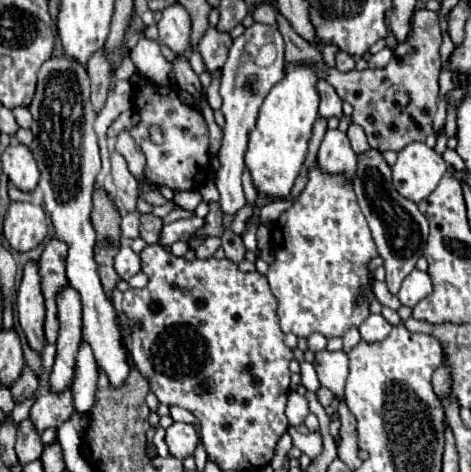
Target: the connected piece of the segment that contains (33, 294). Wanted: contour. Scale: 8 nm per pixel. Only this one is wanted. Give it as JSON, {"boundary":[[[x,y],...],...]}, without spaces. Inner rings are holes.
{"boundary":[[[28,263],[24,267],[24,277],[18,287],[16,309],[18,309],[20,327],[26,335],[30,349],[42,353],[42,349],[46,347],[46,337],[42,333],[46,309],[44,309],[44,297],[40,291],[40,275],[38,275],[36,263]]]}

